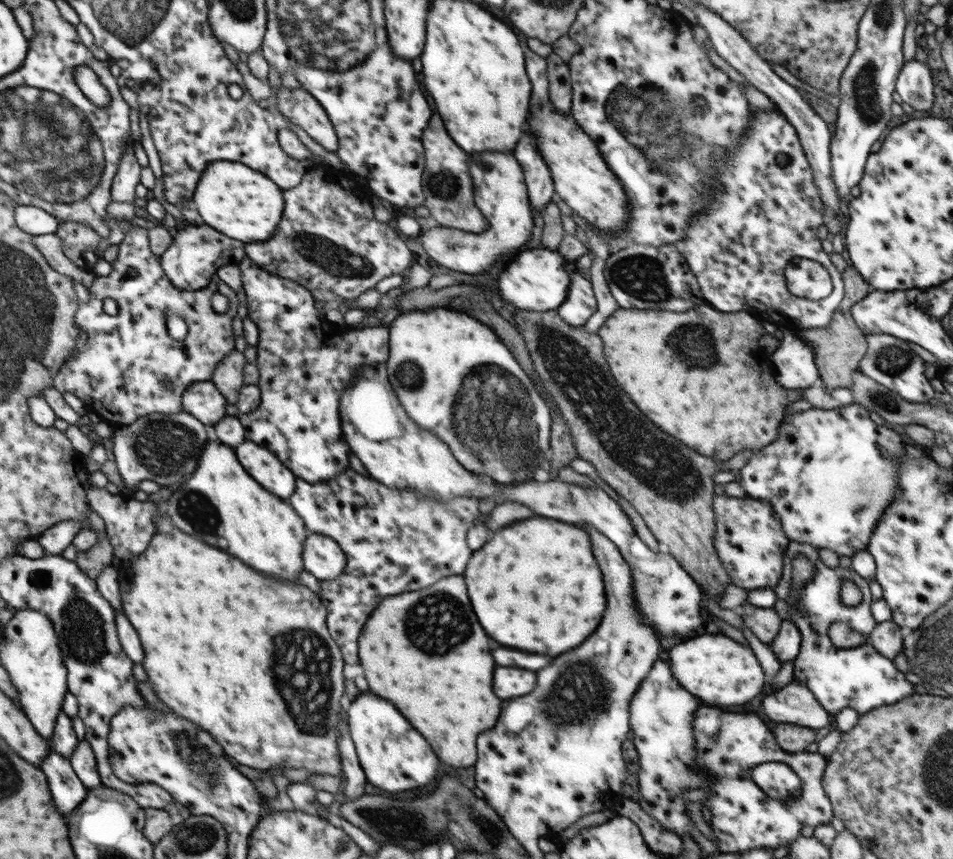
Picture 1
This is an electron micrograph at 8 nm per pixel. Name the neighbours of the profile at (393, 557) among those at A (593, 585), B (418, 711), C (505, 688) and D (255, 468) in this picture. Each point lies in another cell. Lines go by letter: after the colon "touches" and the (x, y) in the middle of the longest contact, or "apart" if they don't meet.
A: touches (467, 562)
B: touches (395, 595)
C: apart
D: touches (293, 489)

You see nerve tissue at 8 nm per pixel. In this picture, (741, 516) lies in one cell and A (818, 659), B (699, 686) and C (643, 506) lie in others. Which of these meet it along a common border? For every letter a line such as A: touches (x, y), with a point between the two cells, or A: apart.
A: touches (782, 564)
B: apart
C: touches (714, 544)

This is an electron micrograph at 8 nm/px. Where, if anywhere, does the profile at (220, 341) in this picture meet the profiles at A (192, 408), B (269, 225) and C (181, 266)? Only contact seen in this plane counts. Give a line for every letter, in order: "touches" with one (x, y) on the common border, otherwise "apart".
A: touches (188, 387)
B: apart
C: touches (178, 287)

